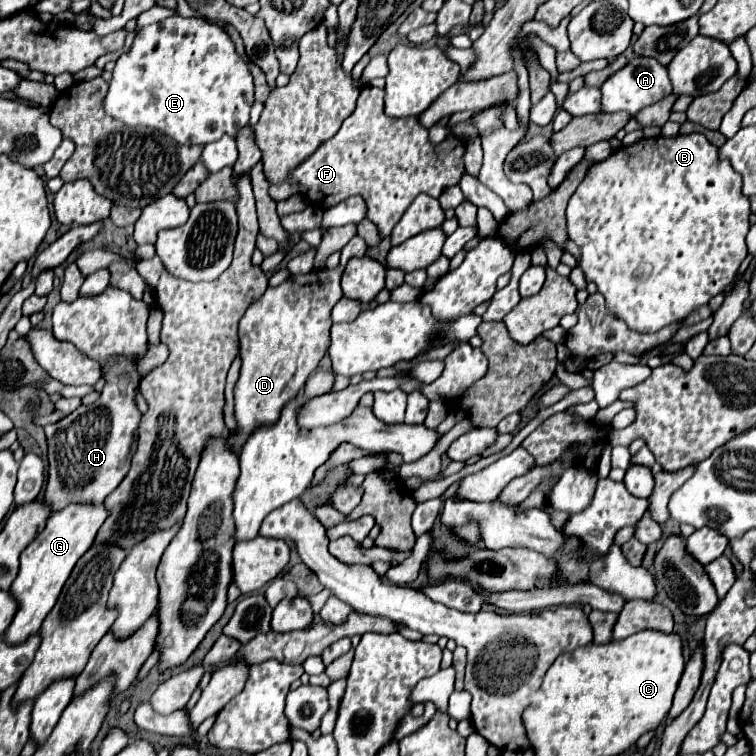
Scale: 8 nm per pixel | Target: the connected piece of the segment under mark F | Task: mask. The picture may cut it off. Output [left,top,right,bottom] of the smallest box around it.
[268,85,466,239]

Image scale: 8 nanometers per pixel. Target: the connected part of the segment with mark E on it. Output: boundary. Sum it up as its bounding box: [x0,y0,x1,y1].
[104,15,254,145]

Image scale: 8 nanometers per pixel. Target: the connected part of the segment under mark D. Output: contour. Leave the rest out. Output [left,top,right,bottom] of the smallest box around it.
[228,235,368,449]

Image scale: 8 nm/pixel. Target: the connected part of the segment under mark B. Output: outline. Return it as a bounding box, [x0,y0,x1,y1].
[566,133,750,333]

